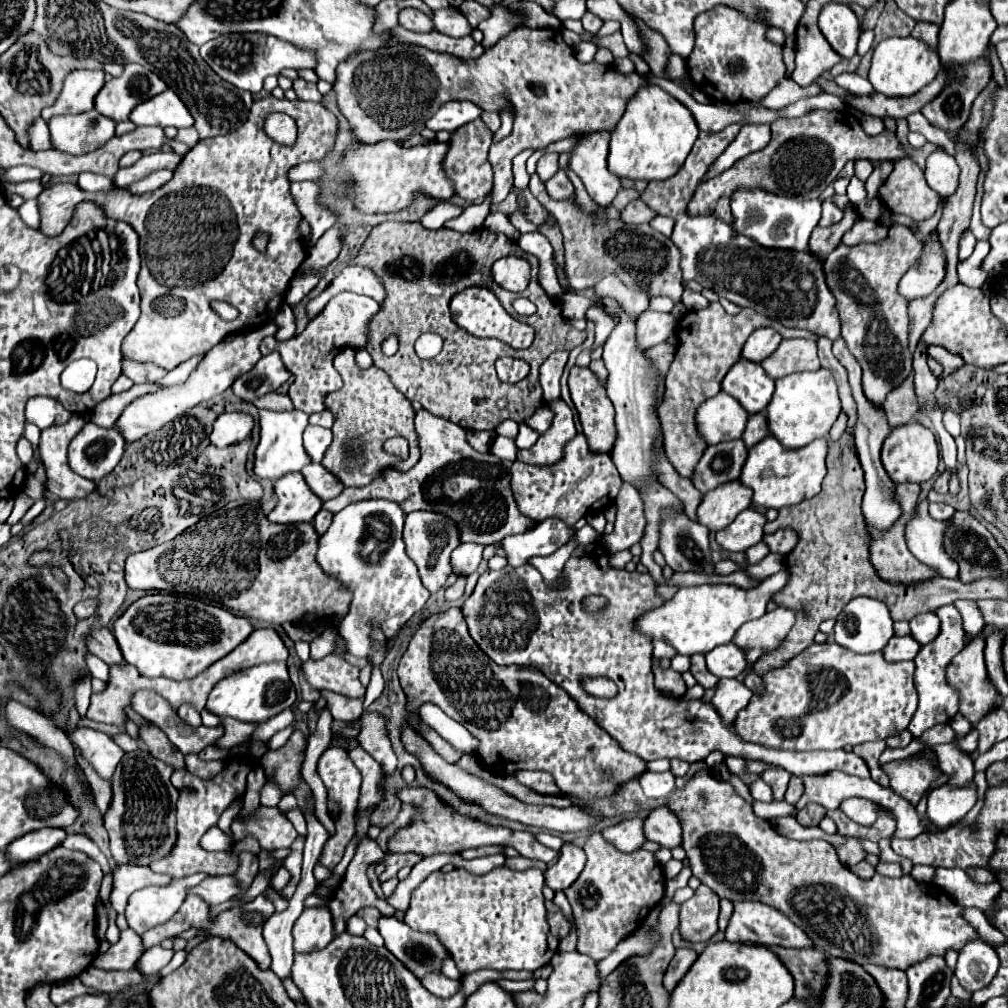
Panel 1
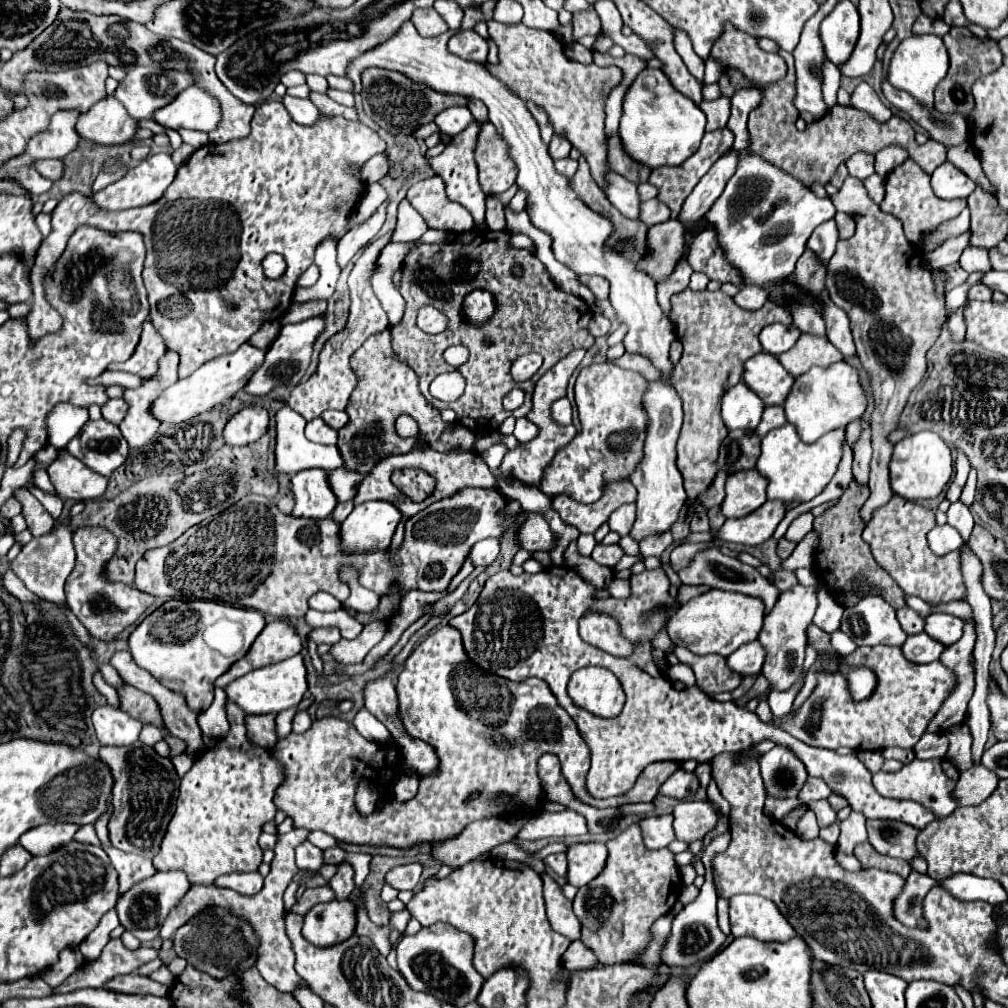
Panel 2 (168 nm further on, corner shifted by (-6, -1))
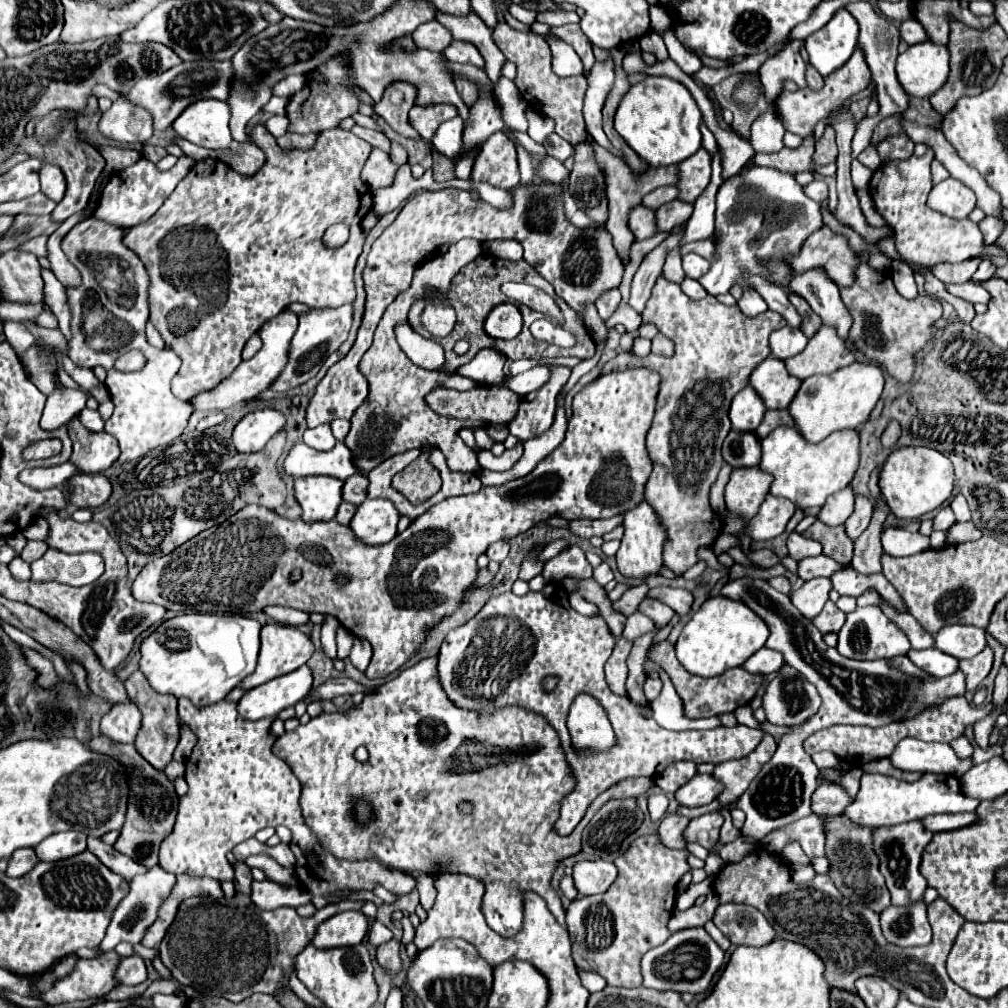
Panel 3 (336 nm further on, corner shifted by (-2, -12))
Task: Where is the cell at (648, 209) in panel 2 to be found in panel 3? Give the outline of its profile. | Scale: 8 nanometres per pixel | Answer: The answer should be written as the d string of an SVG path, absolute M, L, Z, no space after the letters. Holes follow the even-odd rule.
M671 201L671 203L665 203L661 205L657 211L655 211L655 217L657 217L657 231L659 233L667 233L669 229L681 225L683 221L687 221L693 213L693 205L689 203L683 203L683 201Z

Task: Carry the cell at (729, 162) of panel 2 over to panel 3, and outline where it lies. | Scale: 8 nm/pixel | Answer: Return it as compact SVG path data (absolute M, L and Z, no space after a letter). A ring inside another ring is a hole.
M687 221L679 225L679 233L669 233L669 237L667 237L661 245L657 245L653 251L649 251L649 253L645 255L641 267L637 269L637 273L635 273L635 277L633 277L631 299L629 299L629 305L631 305L637 313L643 311L643 307L645 307L649 295L651 295L651 289L653 289L657 277L661 275L661 267L663 267L663 263L665 263L667 253L673 251L673 249L681 243L681 239L683 239L683 235L685 235L685 229L687 229Z

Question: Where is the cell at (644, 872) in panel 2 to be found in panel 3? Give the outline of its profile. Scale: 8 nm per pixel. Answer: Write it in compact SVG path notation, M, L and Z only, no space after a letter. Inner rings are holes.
M655 835L639 837L615 859L619 875L605 893L579 897L567 907L573 961L579 969L599 973L607 985L615 987L639 987L643 983L643 953L665 943L671 935L667 921L675 909L677 883L689 871L687 855L687 851L663 847Z

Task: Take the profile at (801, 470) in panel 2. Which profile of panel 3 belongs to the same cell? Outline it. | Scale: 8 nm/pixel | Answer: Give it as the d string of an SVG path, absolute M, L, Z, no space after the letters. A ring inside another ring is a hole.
M777 427L769 437L761 441L763 459L759 469L775 477L771 495L785 497L799 509L821 507L825 499L845 489L859 465L859 433L857 431L835 431L821 443L809 443L801 437L795 427Z

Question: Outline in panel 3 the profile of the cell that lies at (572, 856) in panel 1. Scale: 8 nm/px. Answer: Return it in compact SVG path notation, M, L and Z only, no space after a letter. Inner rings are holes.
M581 861L573 865L573 881L581 895L605 893L617 877L617 867L611 861Z

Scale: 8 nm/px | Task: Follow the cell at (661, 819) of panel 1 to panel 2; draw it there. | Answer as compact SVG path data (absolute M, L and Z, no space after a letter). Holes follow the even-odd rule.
M699 800L679 802L673 808L673 816L675 816L673 826L677 840L683 840L687 844L705 838L705 834L711 832L719 820L715 808L709 802L699 802Z

